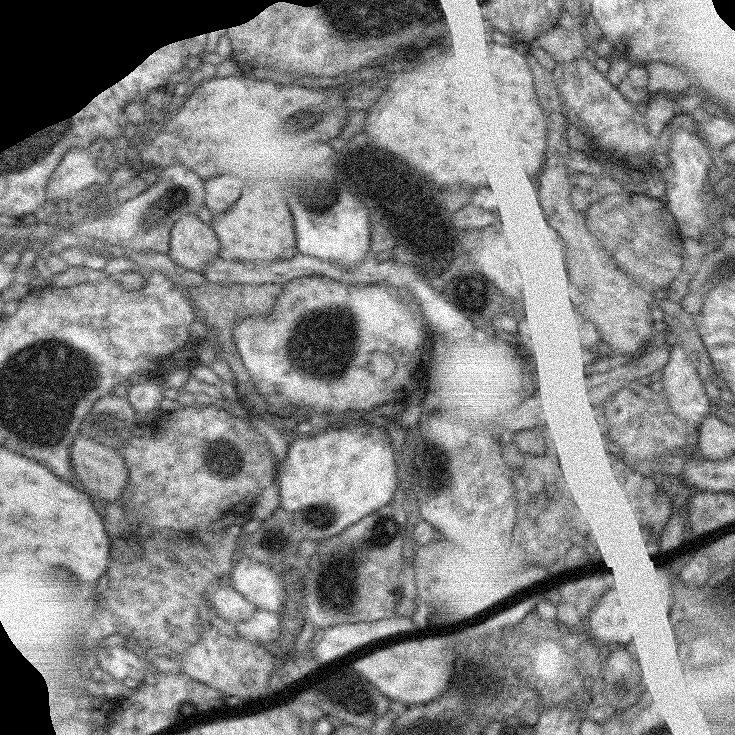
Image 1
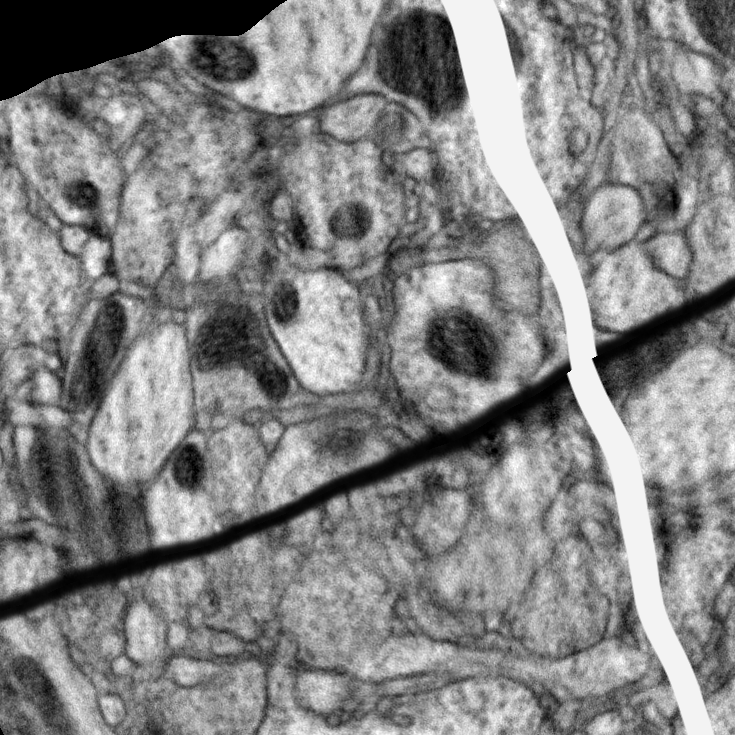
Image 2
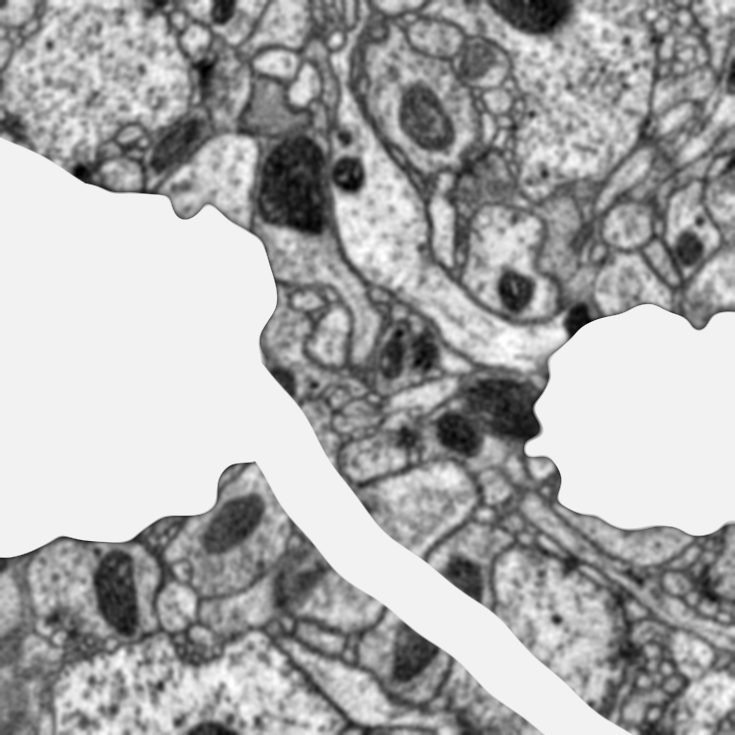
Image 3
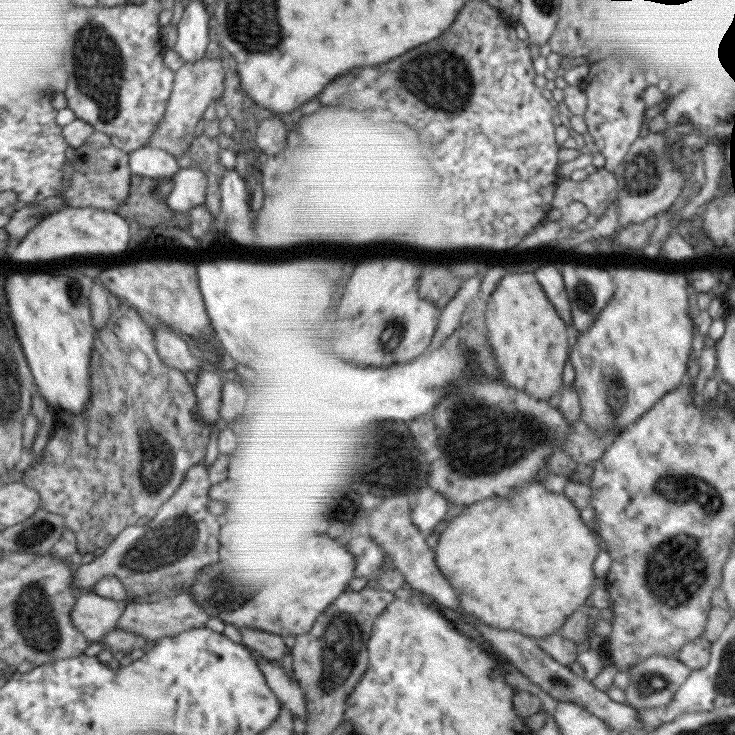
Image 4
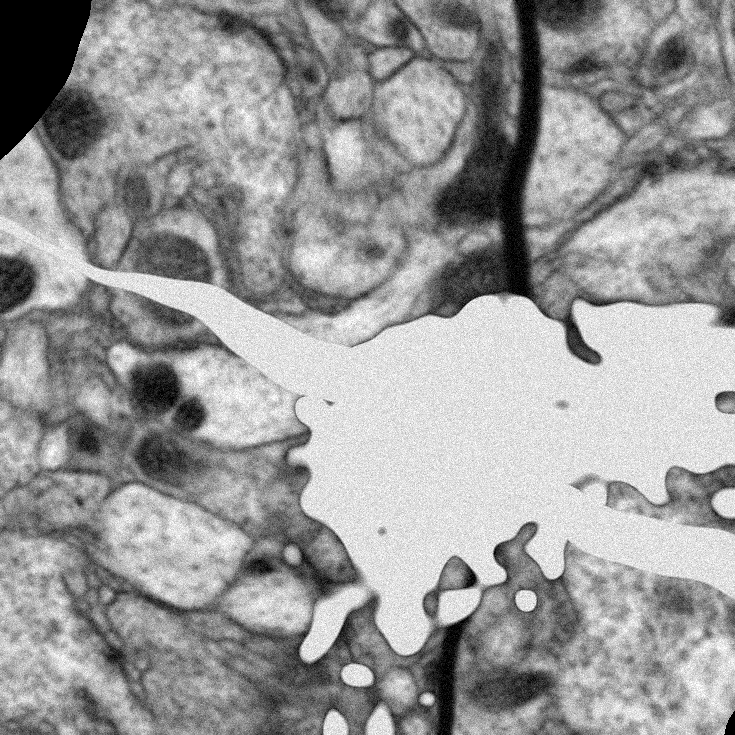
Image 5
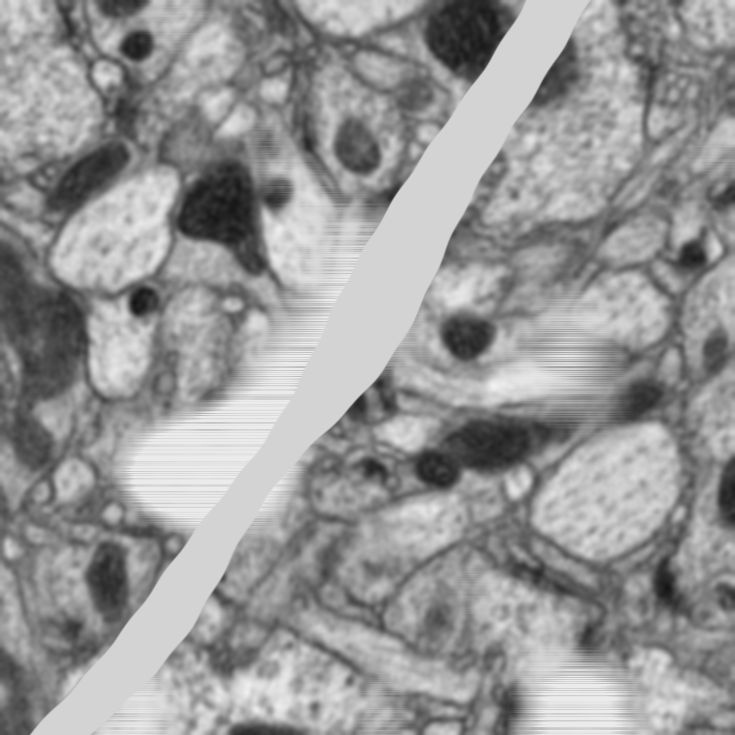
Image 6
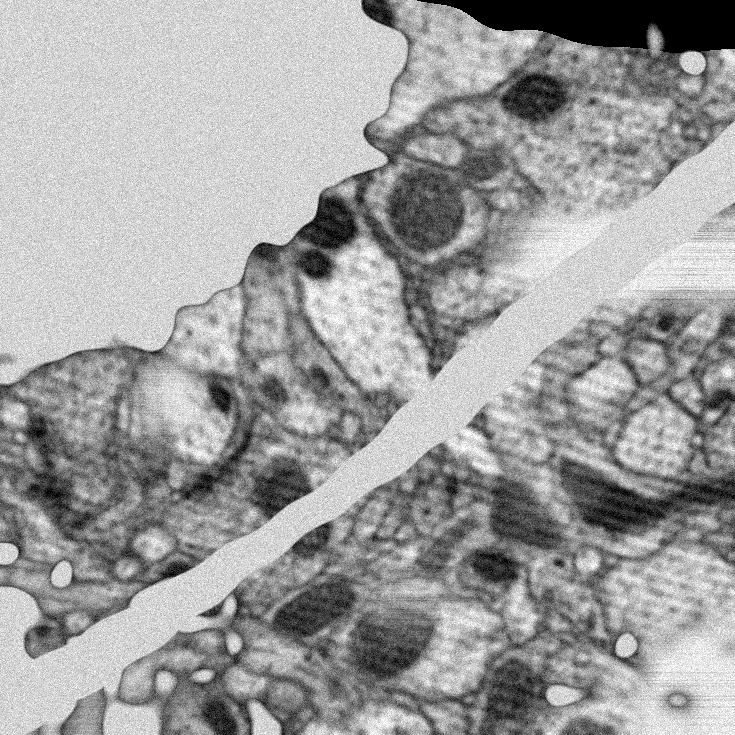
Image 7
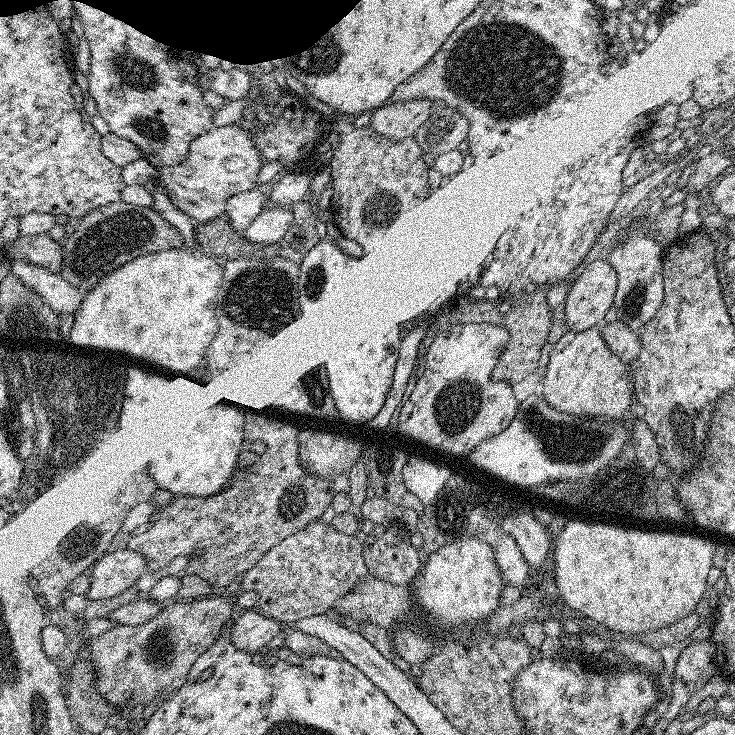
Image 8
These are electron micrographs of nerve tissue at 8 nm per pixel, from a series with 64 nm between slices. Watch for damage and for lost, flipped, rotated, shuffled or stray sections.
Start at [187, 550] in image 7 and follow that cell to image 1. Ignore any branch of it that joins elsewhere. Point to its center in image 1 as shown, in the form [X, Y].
[550, 515]

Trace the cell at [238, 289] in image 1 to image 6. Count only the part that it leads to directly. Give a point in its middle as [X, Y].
[535, 290]

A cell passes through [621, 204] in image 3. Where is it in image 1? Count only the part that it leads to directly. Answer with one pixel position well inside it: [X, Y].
[193, 243]

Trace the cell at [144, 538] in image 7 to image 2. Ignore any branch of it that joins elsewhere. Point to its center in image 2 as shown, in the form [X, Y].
[146, 629]

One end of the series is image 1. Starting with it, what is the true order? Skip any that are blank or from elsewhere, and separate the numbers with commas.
1, 2, 8, 6, 3, 4, 5, 7

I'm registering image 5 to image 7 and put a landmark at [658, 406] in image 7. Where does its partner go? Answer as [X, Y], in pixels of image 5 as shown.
[390, 96]

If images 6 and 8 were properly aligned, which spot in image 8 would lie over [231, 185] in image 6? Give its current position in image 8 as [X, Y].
[270, 276]

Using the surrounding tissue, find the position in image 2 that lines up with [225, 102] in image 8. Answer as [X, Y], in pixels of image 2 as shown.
[132, 132]

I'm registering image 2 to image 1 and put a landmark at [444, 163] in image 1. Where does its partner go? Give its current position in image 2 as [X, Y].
[654, 407]

